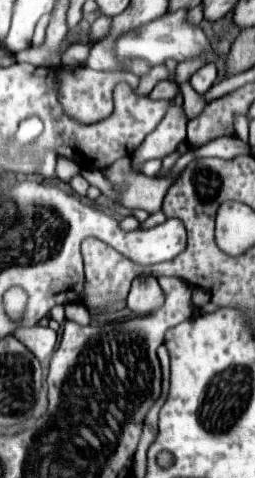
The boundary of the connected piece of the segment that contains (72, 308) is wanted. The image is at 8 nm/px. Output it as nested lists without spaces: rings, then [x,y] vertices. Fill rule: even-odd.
[[[69,302],[69,304],[65,304],[65,314],[67,314],[69,320],[79,322],[83,326],[87,326],[91,322],[91,314],[89,314],[89,310],[81,302]]]

